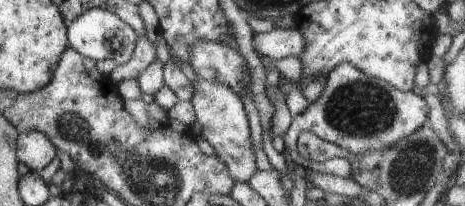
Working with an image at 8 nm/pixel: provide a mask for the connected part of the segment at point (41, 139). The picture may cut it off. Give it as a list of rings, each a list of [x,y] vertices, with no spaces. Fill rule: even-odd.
[[[30,131],[21,133],[17,140],[17,158],[27,165],[30,171],[40,172],[48,166],[52,160],[58,156],[55,146],[49,141],[49,138],[40,131]]]

